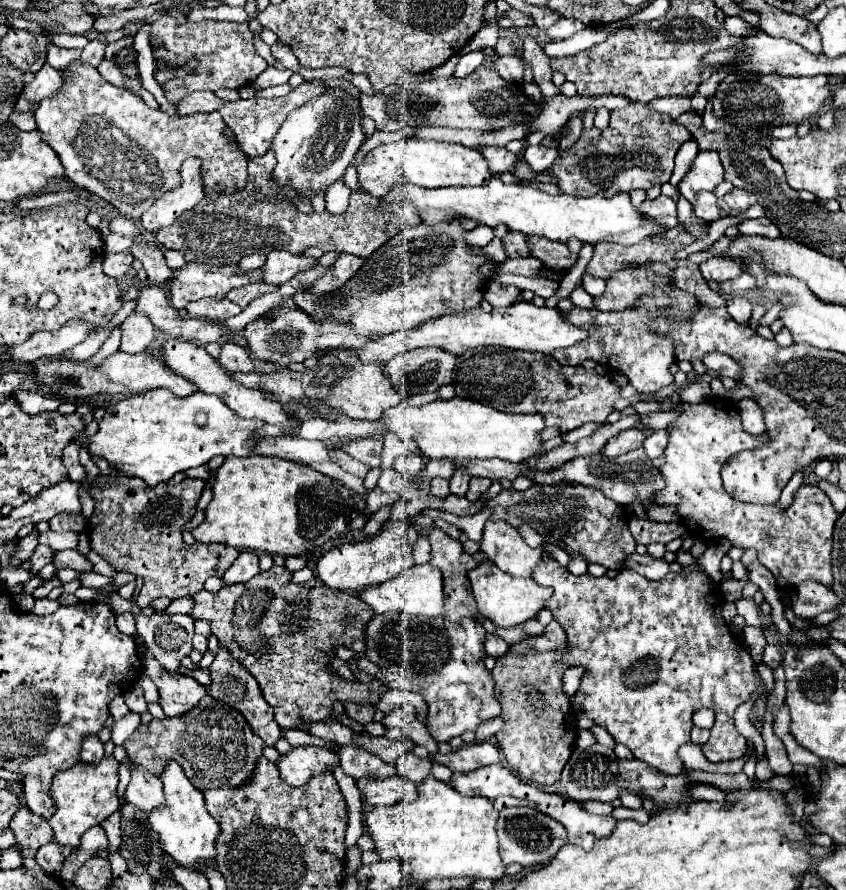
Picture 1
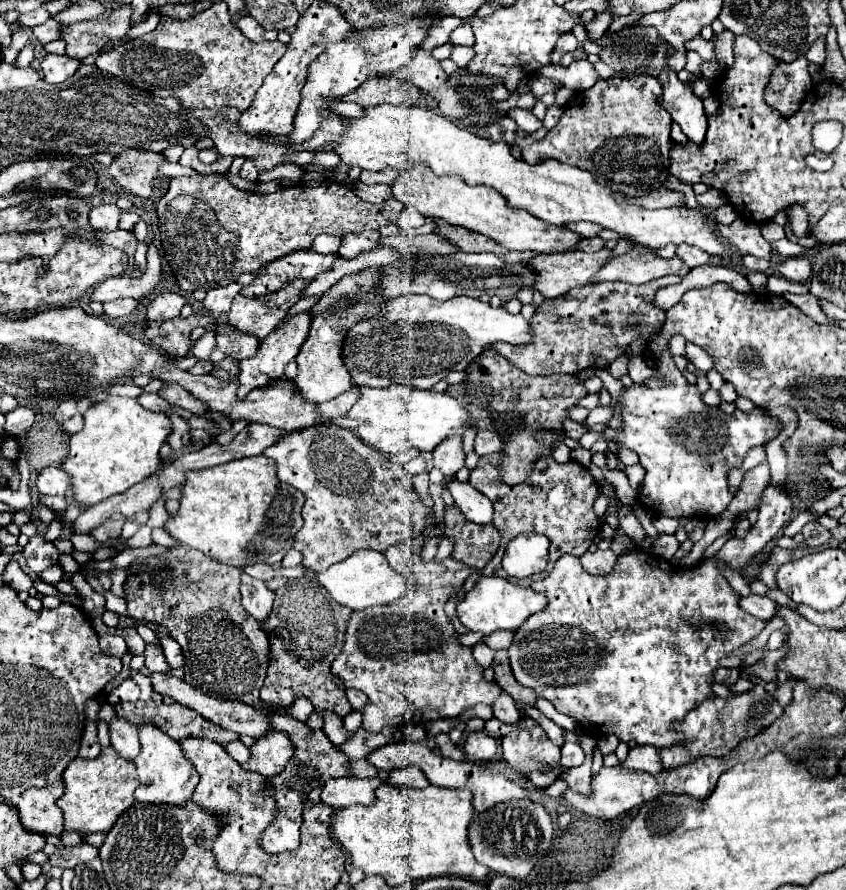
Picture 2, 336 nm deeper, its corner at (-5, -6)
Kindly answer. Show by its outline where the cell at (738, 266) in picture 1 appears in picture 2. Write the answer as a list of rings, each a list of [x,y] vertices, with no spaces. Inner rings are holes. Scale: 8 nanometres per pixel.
[[[679,246],[677,256],[683,262],[687,262],[687,266],[691,266],[691,268],[701,266],[701,264],[709,264],[709,258],[711,258],[707,252],[703,252],[703,250],[695,248],[695,246]]]

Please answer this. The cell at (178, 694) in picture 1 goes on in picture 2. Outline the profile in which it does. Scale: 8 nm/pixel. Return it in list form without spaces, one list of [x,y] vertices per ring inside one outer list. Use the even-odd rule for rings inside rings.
[[[147,644],[145,646],[145,666],[149,672],[159,672],[159,674],[171,674],[171,666],[167,664],[163,650],[159,646]]]

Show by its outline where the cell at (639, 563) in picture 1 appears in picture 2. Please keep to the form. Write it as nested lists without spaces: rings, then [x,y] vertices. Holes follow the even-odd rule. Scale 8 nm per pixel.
[[[597,550],[597,552],[585,552],[583,558],[581,558],[581,564],[583,568],[589,572],[589,574],[595,574],[595,576],[605,576],[609,574],[615,564],[617,564],[617,554],[613,550]]]

